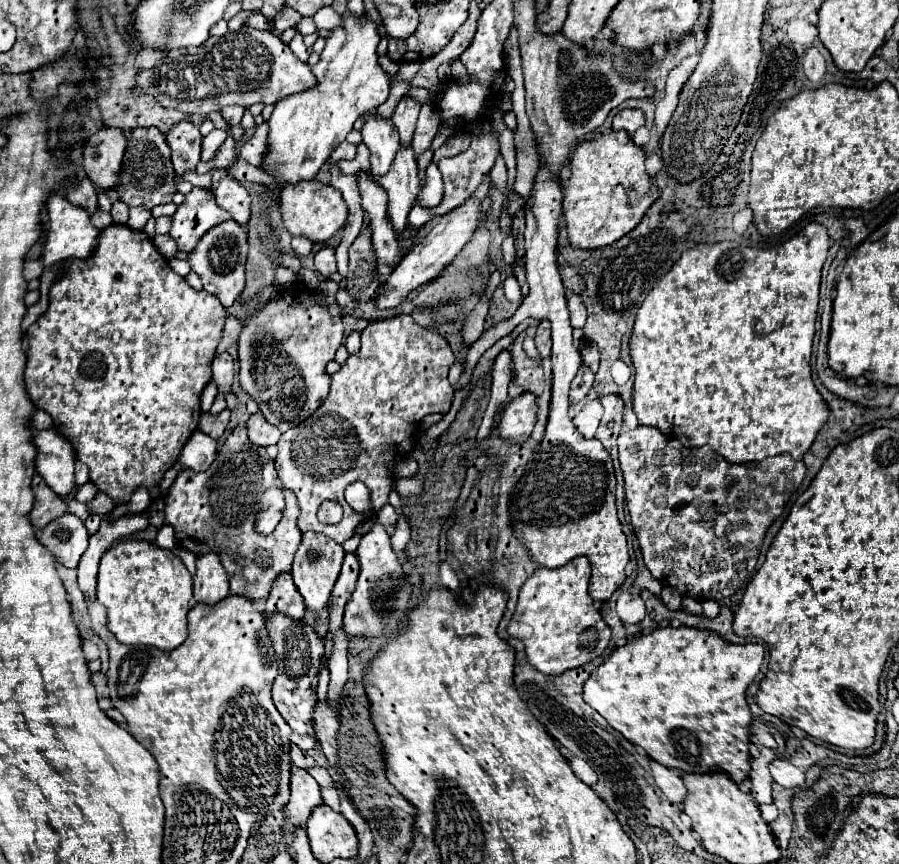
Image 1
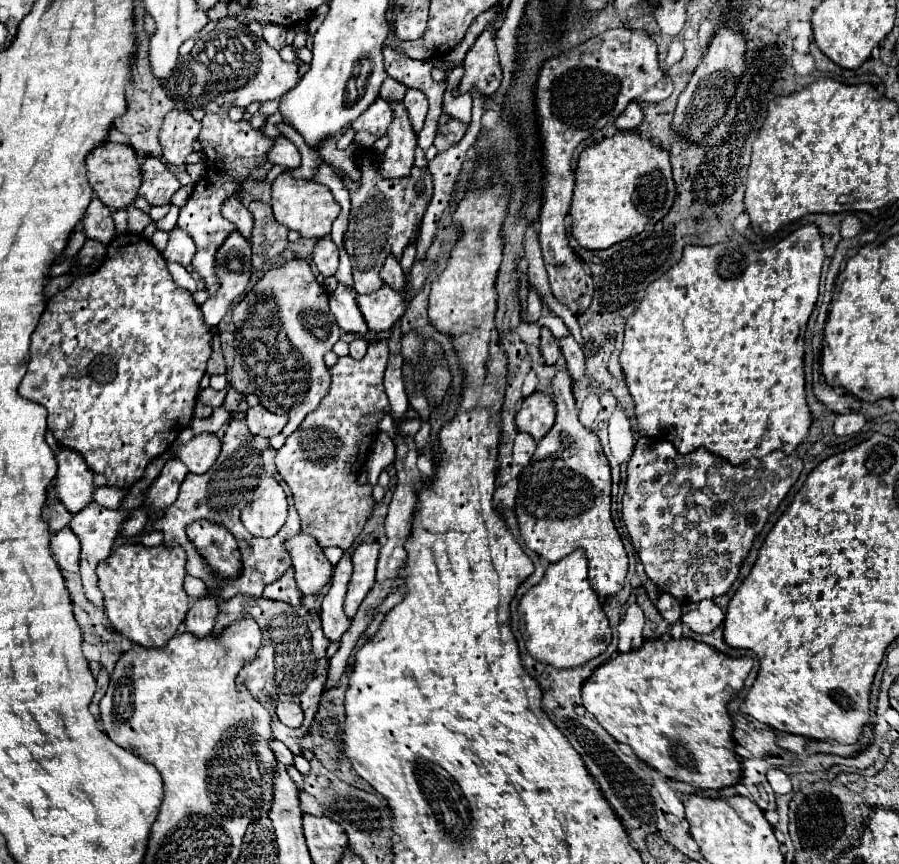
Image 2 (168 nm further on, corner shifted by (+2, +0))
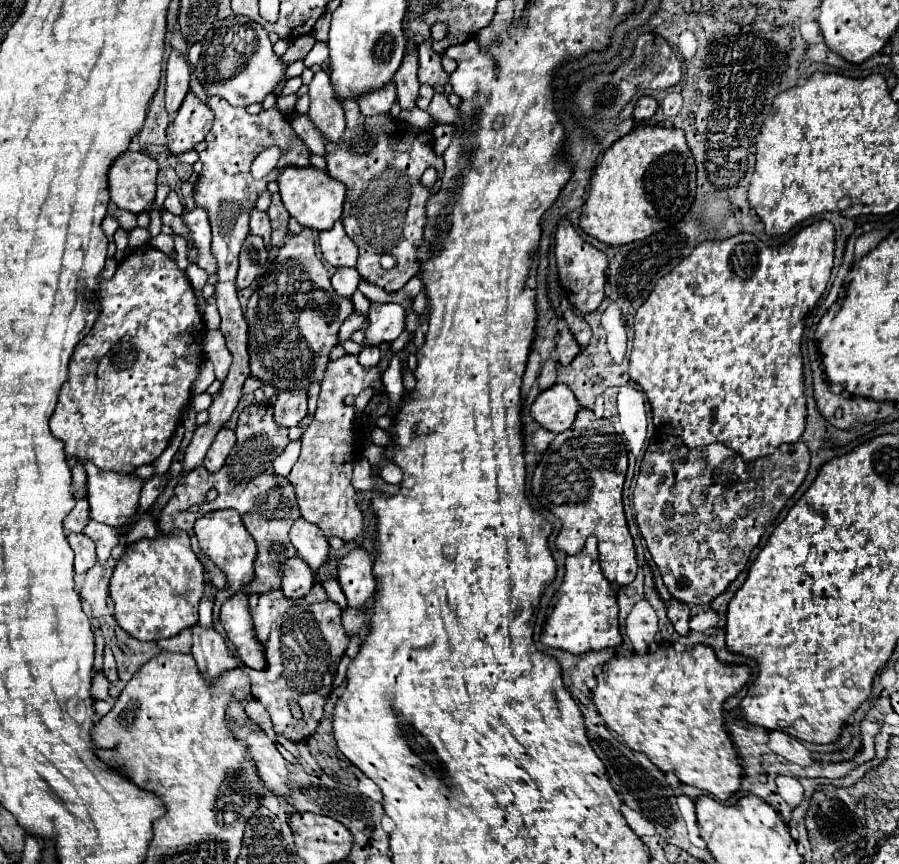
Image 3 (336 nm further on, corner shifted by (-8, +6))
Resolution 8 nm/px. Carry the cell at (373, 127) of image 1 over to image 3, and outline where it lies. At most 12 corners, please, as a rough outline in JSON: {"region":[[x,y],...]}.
{"region":[[395,82],[359,98],[363,116],[389,114],[397,102]]}

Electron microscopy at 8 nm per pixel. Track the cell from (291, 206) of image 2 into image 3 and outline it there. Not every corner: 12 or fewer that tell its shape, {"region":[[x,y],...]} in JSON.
{"region":[[283,168],[279,194],[301,226],[329,230],[345,186],[323,170]]}

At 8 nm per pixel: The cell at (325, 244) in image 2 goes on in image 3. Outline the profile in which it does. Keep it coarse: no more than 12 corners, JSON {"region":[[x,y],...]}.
{"region":[[341,222],[319,234],[323,258],[335,268],[355,266],[357,246]]}

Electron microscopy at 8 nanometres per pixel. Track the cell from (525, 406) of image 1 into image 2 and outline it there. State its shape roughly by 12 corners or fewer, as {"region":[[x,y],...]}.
{"region":[[535,392],[515,416],[519,432],[541,440],[555,424],[555,402]]}

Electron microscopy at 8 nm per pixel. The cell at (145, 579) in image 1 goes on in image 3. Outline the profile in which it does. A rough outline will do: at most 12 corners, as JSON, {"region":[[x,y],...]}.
{"region":[[183,532],[127,546],[111,576],[137,640],[197,622],[203,566]]}

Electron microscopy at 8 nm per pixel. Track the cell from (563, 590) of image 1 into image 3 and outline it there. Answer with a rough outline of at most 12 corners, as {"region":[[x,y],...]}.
{"region":[[597,540],[565,560],[539,640],[571,654],[621,646]]}

